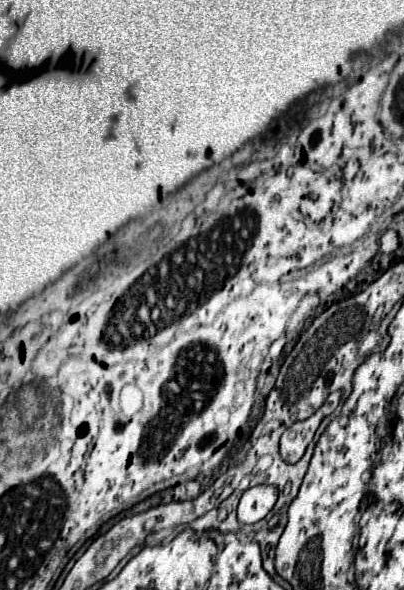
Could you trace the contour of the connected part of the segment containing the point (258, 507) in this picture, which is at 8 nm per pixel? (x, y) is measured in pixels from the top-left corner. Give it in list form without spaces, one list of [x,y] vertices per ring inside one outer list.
[[[271,485],[249,487],[239,501],[239,511],[237,511],[239,521],[255,523],[263,519],[273,509],[275,501],[277,501],[277,487],[271,487]]]

